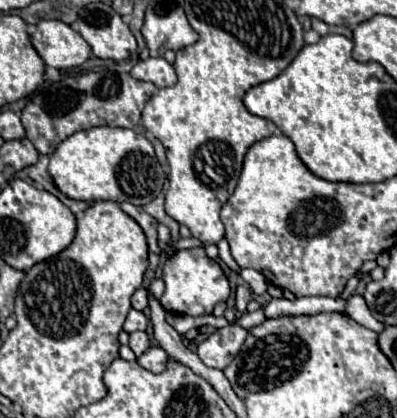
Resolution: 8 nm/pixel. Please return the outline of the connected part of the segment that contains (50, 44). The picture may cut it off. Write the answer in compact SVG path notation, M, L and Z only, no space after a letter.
M41 19L35 33L31 35L31 43L45 65L55 69L83 65L91 55L91 47L87 45L87 41L63 21Z

